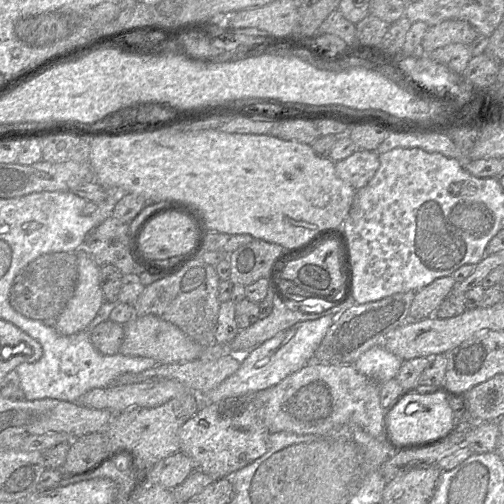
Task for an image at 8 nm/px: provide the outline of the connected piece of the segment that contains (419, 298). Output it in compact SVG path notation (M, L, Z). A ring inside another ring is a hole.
M446 276L417 291L410 308L411 320L433 316L442 301L451 293L455 283L452 276Z

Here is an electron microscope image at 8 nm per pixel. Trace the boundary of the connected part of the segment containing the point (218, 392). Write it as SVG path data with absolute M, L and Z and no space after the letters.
M325 315L312 321L298 323L265 341L259 347L240 355L238 370L213 390L199 396L201 404L213 404L222 400L255 394L275 386L284 378L310 363L317 348L337 316Z

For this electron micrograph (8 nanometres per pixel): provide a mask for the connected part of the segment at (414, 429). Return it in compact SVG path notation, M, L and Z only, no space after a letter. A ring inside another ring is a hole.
M415 389L412 391L399 397L386 409L389 433L398 444L435 438L446 433L453 424L453 411L442 394L420 395L415 393Z

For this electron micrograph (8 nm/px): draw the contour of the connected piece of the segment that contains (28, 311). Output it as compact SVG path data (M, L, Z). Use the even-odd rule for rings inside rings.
M76 252L43 254L22 268L15 276L9 292L9 303L24 317L54 326L75 292L77 278Z

